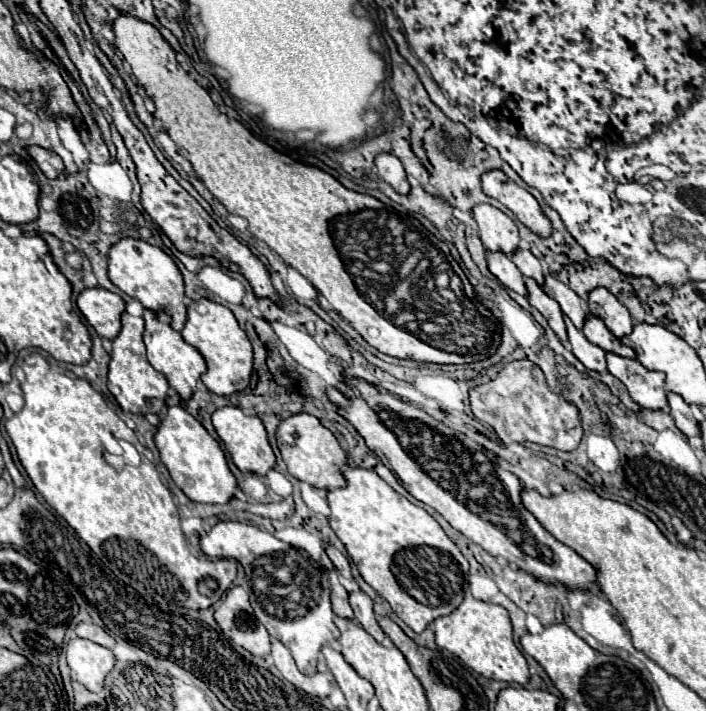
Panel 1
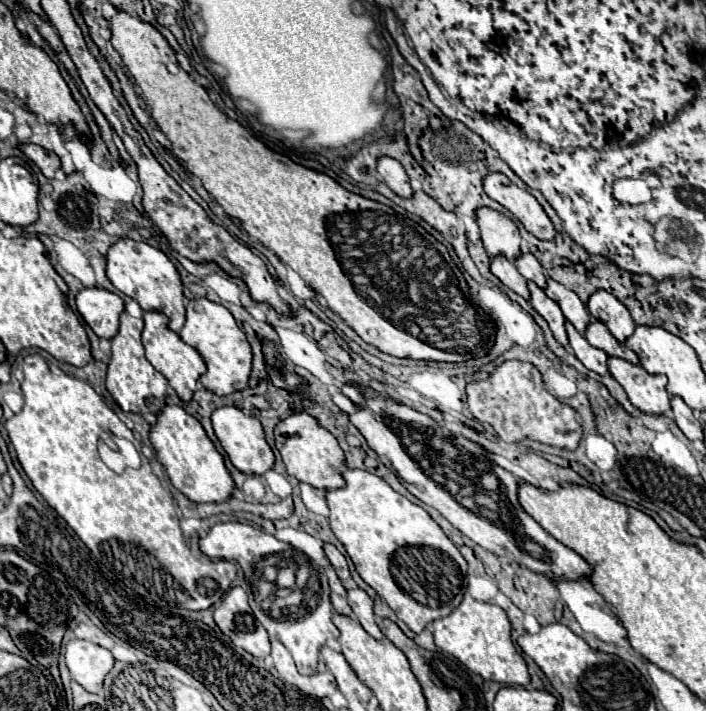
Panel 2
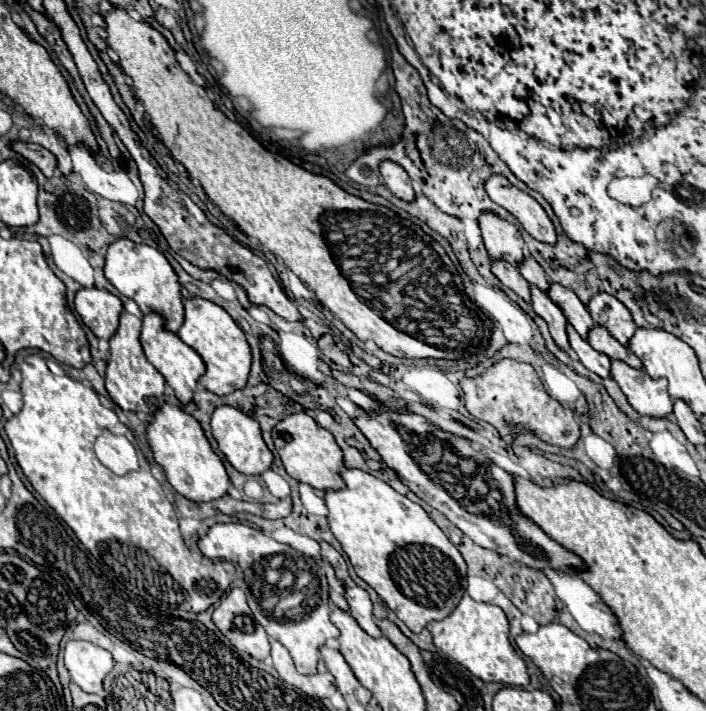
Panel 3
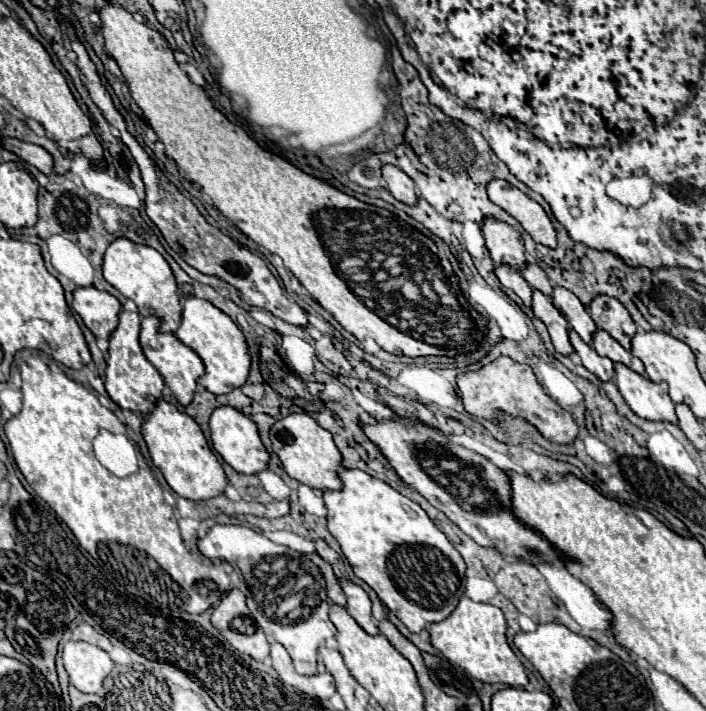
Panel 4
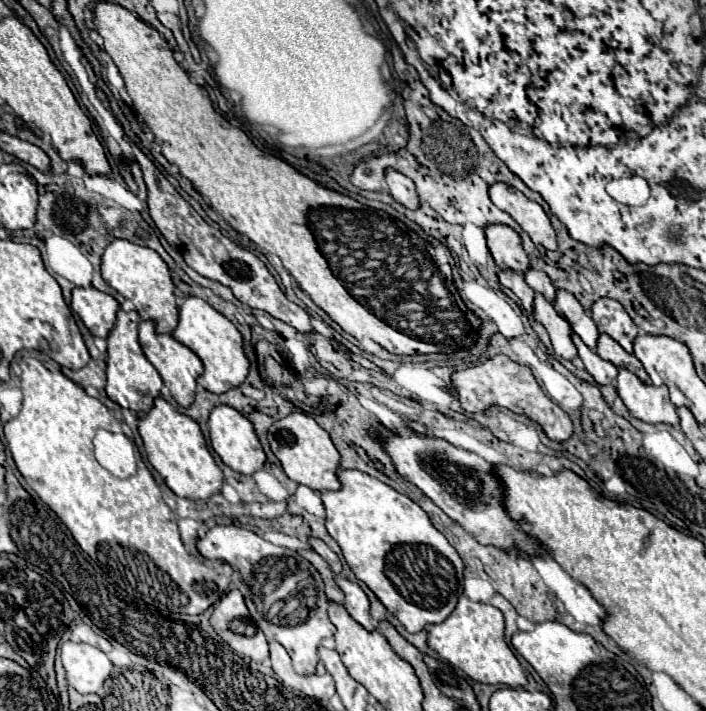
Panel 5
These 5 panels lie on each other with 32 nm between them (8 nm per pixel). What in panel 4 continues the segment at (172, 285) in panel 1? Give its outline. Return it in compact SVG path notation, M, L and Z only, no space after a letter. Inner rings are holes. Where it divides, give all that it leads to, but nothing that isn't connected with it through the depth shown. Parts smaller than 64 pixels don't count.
M116 238L106 254L104 254L104 278L126 298L134 300L140 314L142 316L158 316L162 320L160 330L162 332L176 332L178 324L182 322L182 304L180 304L180 296L178 296L178 284L176 278L168 266L168 262L164 260L164 256L150 248L150 246L142 246L142 244L134 244L128 238Z

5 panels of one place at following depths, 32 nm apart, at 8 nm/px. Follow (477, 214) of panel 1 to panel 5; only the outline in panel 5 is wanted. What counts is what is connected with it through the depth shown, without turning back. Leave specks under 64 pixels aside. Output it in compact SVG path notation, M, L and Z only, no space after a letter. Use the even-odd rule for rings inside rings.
M490 224L490 228L484 228L484 234L488 250L498 268L510 268L518 274L524 274L528 270L528 256L522 248L518 232L506 224Z

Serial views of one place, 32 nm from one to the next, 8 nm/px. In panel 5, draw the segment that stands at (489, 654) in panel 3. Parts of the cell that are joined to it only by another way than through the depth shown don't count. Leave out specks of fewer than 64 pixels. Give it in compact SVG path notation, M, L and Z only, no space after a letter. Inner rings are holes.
M460 596L454 612L444 622L428 628L428 646L476 682L504 684L510 688L522 688L528 684L522 664L504 640L504 616L490 604L478 604Z

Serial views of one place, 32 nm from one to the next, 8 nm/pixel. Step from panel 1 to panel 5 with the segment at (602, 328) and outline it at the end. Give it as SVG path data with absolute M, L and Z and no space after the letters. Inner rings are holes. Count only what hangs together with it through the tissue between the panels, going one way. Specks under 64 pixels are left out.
M600 334L598 336L598 344L596 344L596 352L600 358L604 360L610 360L614 366L626 366L630 372L634 372L640 380L648 382L648 374L646 370L642 368L642 362L634 356L634 354L628 354L614 338L606 336L606 334Z

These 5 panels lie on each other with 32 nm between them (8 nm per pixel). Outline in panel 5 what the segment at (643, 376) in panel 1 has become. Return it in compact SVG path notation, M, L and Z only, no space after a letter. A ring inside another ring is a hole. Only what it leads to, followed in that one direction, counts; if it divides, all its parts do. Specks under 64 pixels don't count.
M618 368L618 378L616 378L616 388L624 404L628 406L630 414L650 422L650 424L672 424L678 426L678 414L674 404L670 404L666 386L654 386L650 382L638 380L634 372L626 368Z

